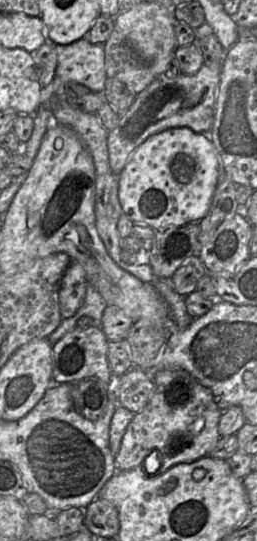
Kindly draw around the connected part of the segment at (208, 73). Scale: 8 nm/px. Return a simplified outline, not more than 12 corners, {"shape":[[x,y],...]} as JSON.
{"shape":[[222,66],[157,77],[108,133],[120,174],[149,136],[209,134]]}

